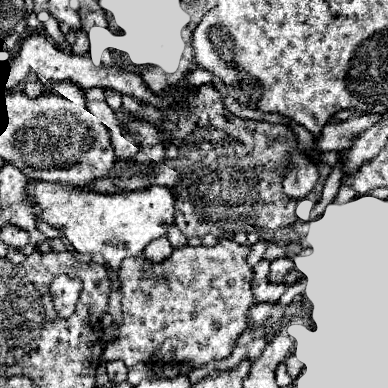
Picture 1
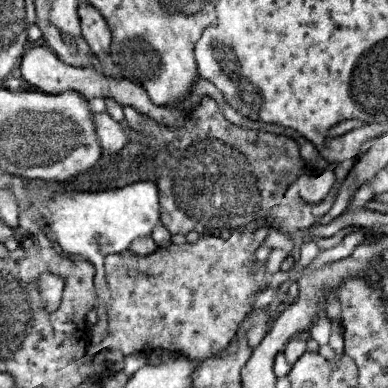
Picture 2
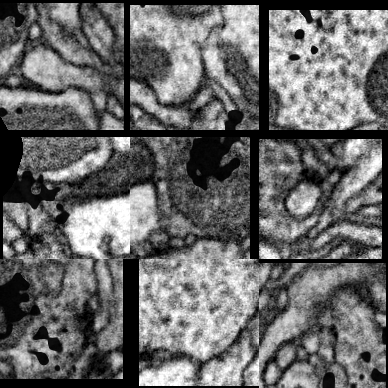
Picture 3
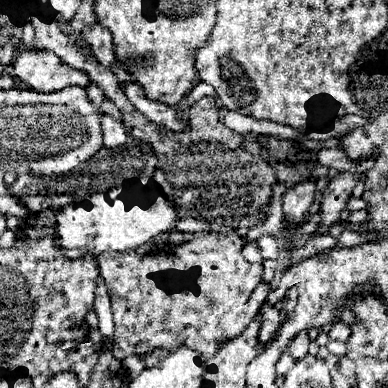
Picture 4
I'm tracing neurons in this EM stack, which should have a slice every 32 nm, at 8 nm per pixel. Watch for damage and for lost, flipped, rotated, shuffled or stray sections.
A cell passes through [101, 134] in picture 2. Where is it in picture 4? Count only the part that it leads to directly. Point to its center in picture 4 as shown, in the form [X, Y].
[114, 133]

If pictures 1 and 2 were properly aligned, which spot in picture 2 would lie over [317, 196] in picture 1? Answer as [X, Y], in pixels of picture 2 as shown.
[333, 199]

